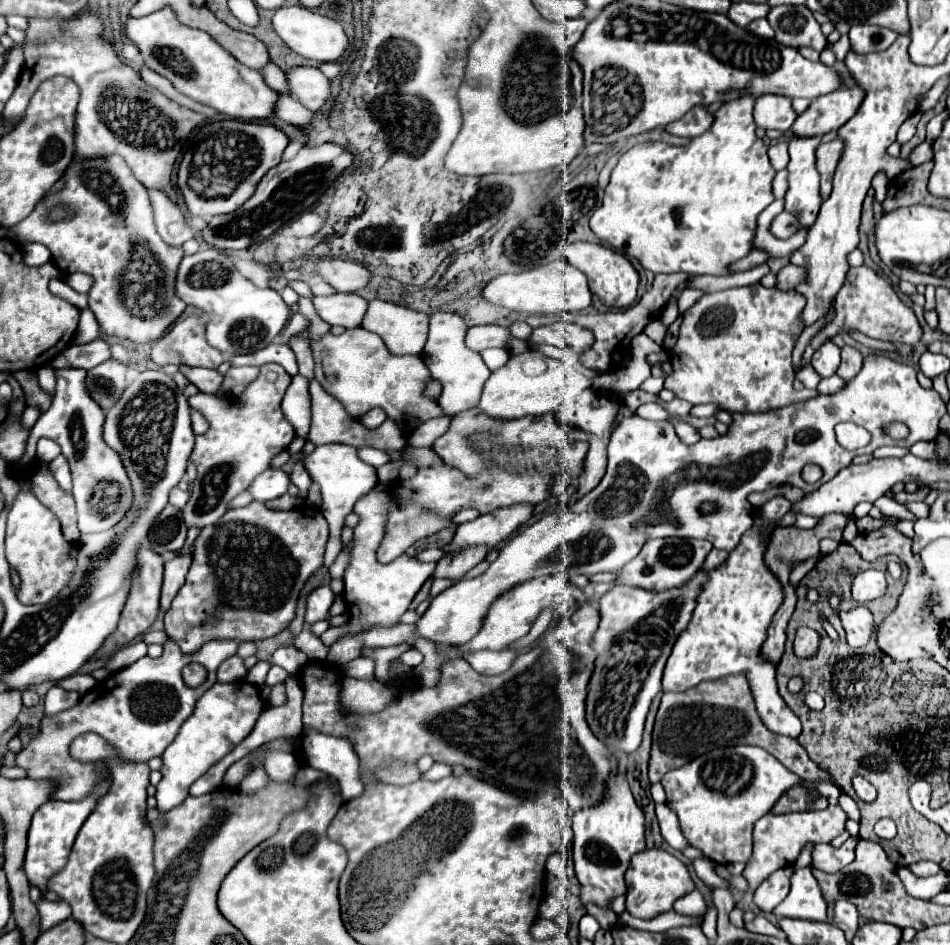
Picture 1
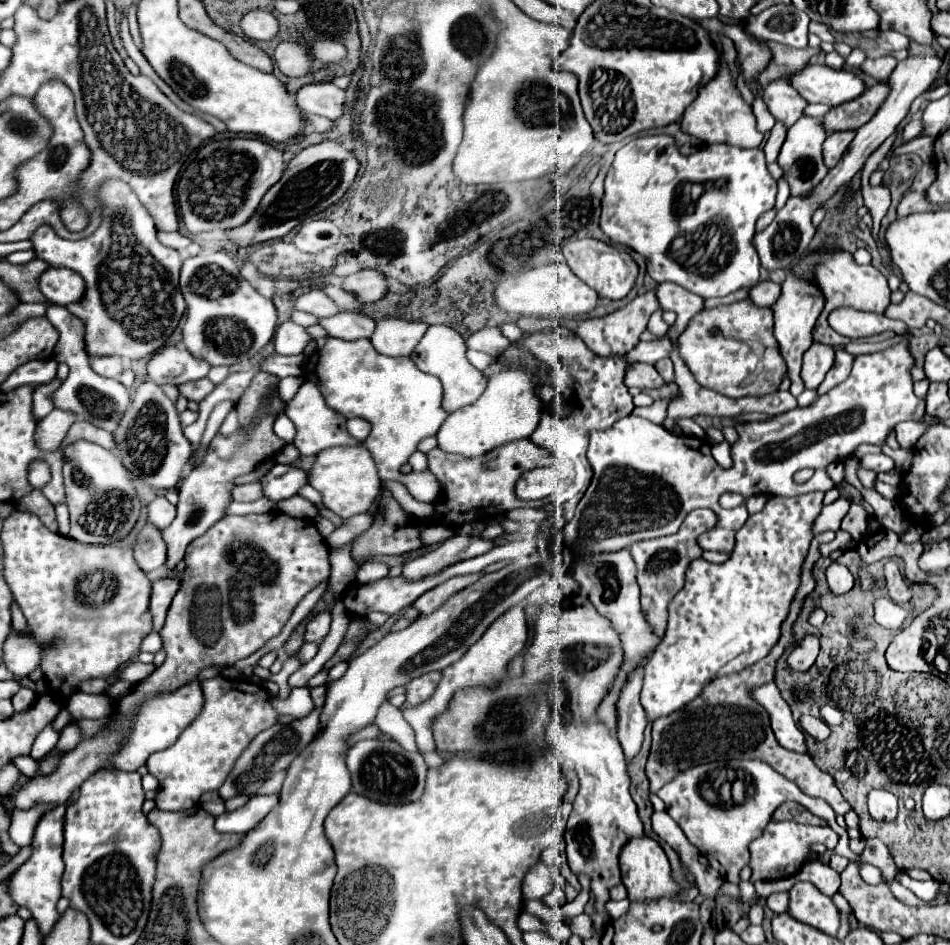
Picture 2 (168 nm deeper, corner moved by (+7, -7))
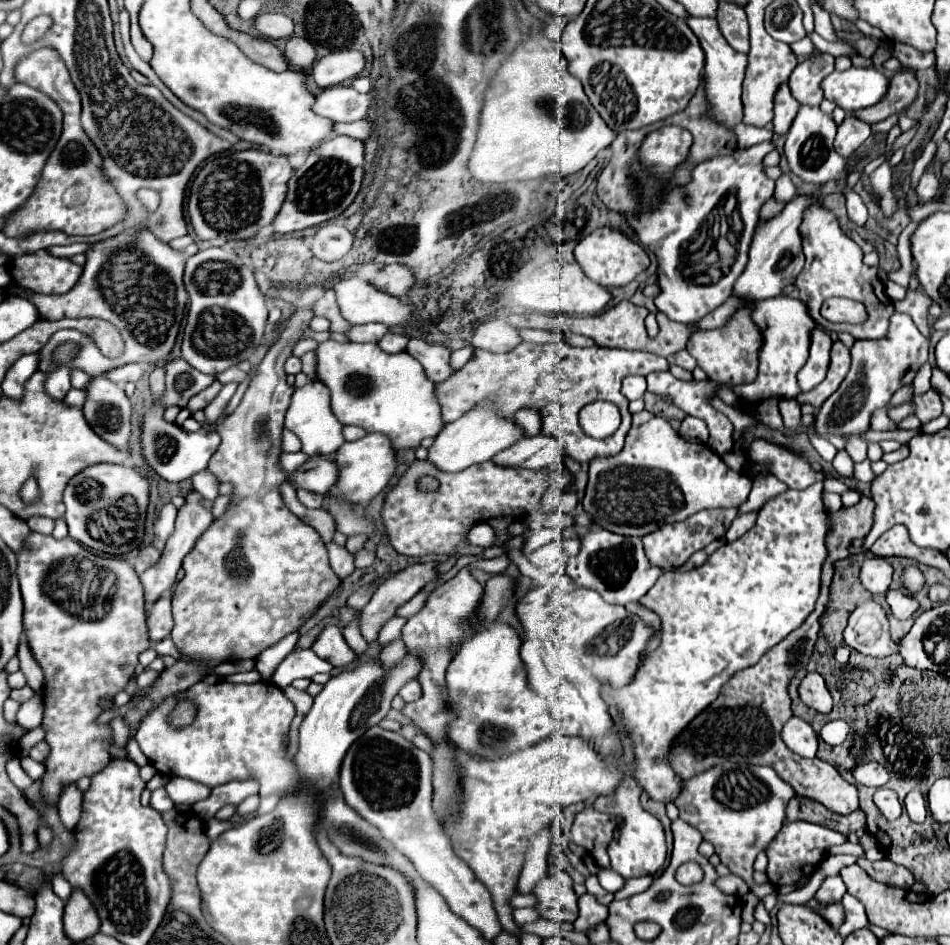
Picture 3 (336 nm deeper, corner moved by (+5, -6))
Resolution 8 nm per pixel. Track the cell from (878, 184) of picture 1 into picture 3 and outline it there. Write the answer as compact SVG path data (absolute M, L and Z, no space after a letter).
M801 105L797 111L797 117L791 123L791 129L787 133L787 141L785 141L785 155L789 159L789 167L795 175L799 175L803 181L813 181L813 183L827 183L827 181L837 181L838 192L845 195L846 209L849 219L863 227L867 222L867 207L863 203L863 199L854 192L853 189L847 188L847 175L845 175L845 167L847 167L847 159L841 157L835 149L833 149L833 139L835 139L835 131L837 125L833 121L831 115L825 115L819 107L809 107L809 105Z

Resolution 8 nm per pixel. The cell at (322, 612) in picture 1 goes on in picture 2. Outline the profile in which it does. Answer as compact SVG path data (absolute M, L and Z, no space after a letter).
M319 612L317 616L313 616L307 622L307 630L305 630L305 640L307 642L323 642L323 638L329 632L329 624L331 624L331 612Z

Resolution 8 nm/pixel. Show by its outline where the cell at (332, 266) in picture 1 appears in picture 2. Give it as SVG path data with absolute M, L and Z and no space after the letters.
M361 270L345 276L341 288L345 292L351 292L359 302L375 302L387 292L383 274L375 270Z

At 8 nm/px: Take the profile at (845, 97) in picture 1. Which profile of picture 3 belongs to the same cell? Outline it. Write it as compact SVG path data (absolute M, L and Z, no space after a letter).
M911 71L895 73L885 99L881 103L869 107L869 109L855 111L853 115L867 121L867 123L883 121L893 113L905 111L917 99L917 91L919 91L919 81L917 81L915 73L911 73Z

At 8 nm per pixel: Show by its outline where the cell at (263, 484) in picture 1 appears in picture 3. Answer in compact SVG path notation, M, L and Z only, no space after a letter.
M317 457L317 461L309 459L295 475L291 475L289 483L295 487L303 487L303 489L327 495L335 487L337 479L339 479L337 463L331 459Z

